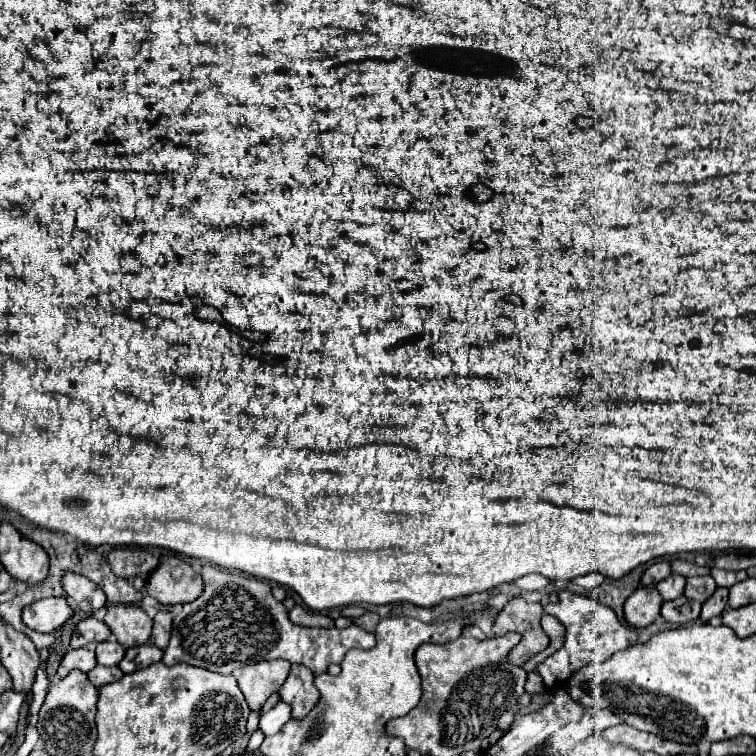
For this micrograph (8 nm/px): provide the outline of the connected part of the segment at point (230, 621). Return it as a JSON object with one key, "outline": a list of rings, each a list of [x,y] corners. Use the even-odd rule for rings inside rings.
{"outline":[[[209,563],[201,567],[201,577],[203,595],[185,603],[183,611],[173,619],[171,641],[163,655],[165,665],[185,661],[209,671],[233,673],[249,661],[287,659],[289,663],[303,663],[319,675],[325,673],[331,663],[341,663],[349,649],[371,649],[375,645],[375,635],[357,625],[345,629],[293,625],[285,605],[271,595],[271,587],[261,579],[245,577],[235,571],[223,571]]]}

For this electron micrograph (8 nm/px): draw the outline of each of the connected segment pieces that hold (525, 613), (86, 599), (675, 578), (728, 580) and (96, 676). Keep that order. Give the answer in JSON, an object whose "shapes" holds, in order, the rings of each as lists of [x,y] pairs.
{"shapes":[[[[511,597],[493,623],[493,635],[501,637],[509,631],[521,633],[521,641],[509,653],[511,665],[523,665],[533,655],[541,653],[549,645],[549,637],[541,629],[541,603],[529,603],[523,597]]],[[[67,571],[63,575],[63,589],[69,595],[69,599],[87,613],[95,613],[107,601],[105,593],[93,581],[89,581],[85,575],[79,575],[73,571]]],[[[669,575],[667,579],[663,579],[661,583],[657,583],[657,591],[661,593],[663,601],[671,601],[683,595],[683,587],[685,587],[685,577],[681,575]]],[[[711,569],[711,577],[715,579],[717,587],[731,587],[733,583],[737,583],[735,573],[733,571],[723,571],[723,569]]],[[[97,665],[95,669],[91,669],[91,671],[87,673],[87,677],[89,677],[89,681],[91,681],[95,687],[103,687],[103,685],[107,685],[107,683],[113,683],[113,681],[121,679],[123,673],[121,673],[119,667],[103,667],[103,665]]]]}

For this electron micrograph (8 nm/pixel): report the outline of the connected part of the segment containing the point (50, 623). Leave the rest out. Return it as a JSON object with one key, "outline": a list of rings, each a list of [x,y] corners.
{"outline":[[[49,597],[39,599],[27,607],[23,607],[23,623],[39,633],[53,633],[73,615],[67,599],[63,597]]]}

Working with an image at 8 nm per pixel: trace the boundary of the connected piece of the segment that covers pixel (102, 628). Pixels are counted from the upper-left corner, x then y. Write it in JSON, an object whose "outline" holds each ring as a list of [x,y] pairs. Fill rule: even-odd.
{"outline":[[[89,615],[77,623],[77,627],[71,635],[71,649],[79,649],[79,647],[93,649],[97,643],[107,641],[107,639],[111,639],[109,627],[103,621]]]}

